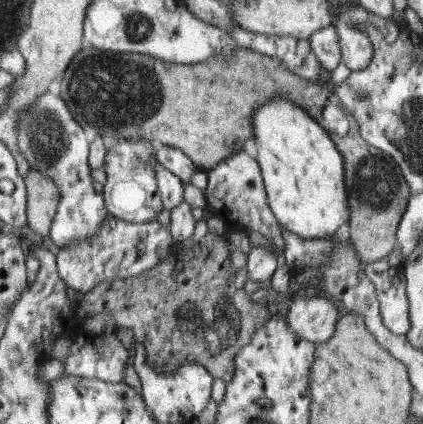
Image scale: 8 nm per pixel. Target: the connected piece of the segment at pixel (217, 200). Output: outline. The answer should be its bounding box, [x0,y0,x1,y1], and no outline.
[205,151,285,257]

